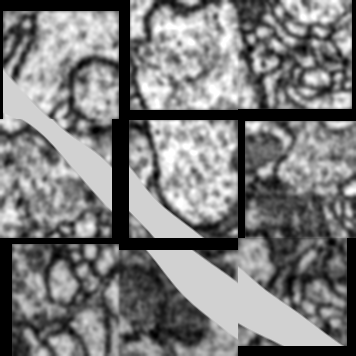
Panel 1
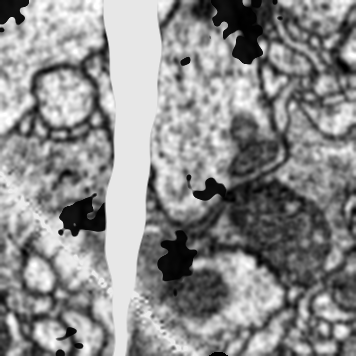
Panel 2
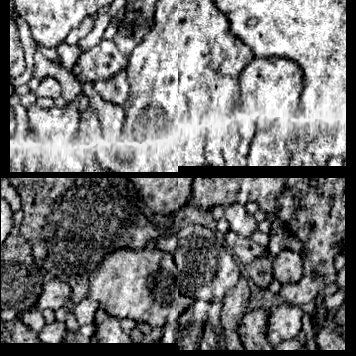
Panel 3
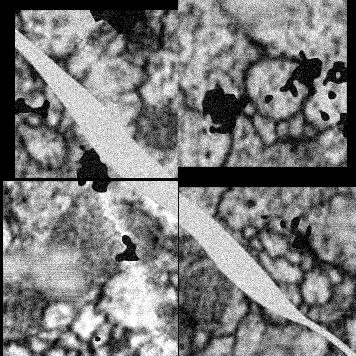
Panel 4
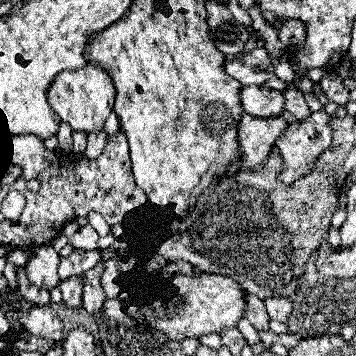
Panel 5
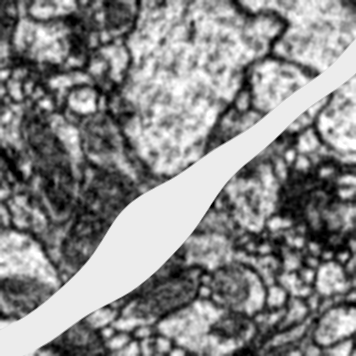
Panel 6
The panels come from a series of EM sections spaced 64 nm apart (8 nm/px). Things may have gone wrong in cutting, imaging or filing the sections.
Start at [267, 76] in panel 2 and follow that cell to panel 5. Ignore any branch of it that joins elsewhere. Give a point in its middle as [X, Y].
[262, 101]

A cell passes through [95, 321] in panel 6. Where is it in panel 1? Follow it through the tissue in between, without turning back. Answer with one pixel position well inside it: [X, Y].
[317, 289]

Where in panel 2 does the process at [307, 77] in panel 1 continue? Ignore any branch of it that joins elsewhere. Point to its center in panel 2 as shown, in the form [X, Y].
[326, 83]

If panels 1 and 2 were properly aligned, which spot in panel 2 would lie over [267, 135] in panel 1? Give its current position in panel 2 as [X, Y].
[270, 139]

